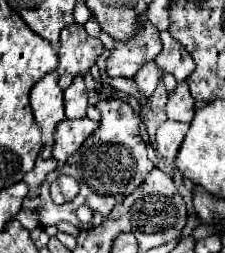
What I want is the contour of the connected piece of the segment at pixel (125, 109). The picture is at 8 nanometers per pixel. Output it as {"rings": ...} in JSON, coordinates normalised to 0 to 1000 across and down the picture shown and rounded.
{"rings":[[[520,387],[449,395],[431,411],[431,427],[449,435],[449,490],[440,490],[431,522],[413,522],[369,561],[360,593],[342,609],[324,609],[324,625],[307,625],[307,640],[280,664],[262,664],[209,696],[209,719],[236,719],[262,688],[324,696],[351,719],[360,759],[342,767],[333,791],[262,806],[262,814],[244,798],[227,798],[218,767],[200,767],[182,783],[182,814],[164,822],[182,893],[227,893],[227,885],[262,885],[271,870],[298,870],[298,877],[333,885],[342,901],[369,901],[369,885],[333,854],[333,830],[369,806],[387,806],[413,830],[413,862],[396,877],[396,893],[440,893],[458,877],[458,862],[502,830],[502,814],[520,798],[538,798],[538,783],[556,783],[556,767],[582,767],[609,735],[627,735],[644,696],[680,672],[680,640],[653,625],[653,577],[618,545],[627,482],[600,458],[591,427],[564,403],[520,395]]]}

